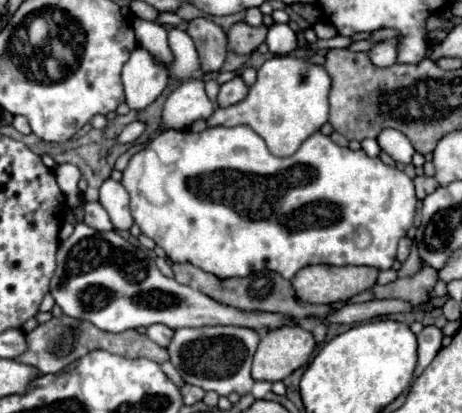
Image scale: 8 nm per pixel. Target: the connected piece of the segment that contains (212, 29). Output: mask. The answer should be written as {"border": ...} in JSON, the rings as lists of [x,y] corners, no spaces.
{"border":[[[196,18],[188,24],[186,32],[196,44],[200,58],[200,74],[220,72],[228,52],[228,40],[224,30],[206,18]]]}

